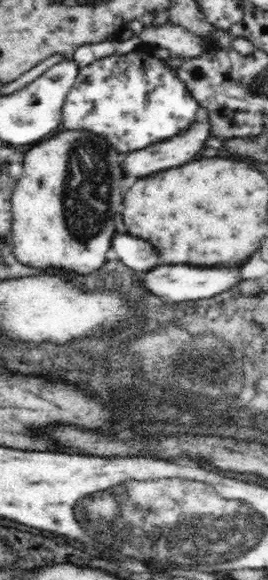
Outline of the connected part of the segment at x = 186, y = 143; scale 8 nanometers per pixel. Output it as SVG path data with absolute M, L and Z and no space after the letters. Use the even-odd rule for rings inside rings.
M201 110L199 117L189 125L189 129L185 129L185 131L169 139L155 142L145 149L127 153L125 159L123 159L123 165L121 165L123 173L125 173L125 177L147 177L151 173L183 165L183 163L187 163L187 161L191 161L195 157L201 157L199 156L201 155L201 151L204 151L206 148L204 142L210 135L212 135L212 131L210 131L210 119L208 119L207 113Z

